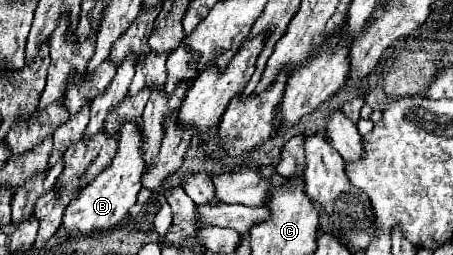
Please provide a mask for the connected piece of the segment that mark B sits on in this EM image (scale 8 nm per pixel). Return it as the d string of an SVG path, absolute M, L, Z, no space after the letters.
M127 122L119 130L119 148L111 164L101 174L97 174L89 182L89 186L79 190L77 196L71 200L69 208L65 210L63 228L71 236L109 230L127 216L129 208L137 202L137 192L141 190L141 174L145 170L145 158L141 146L143 146L143 130L137 124Z

